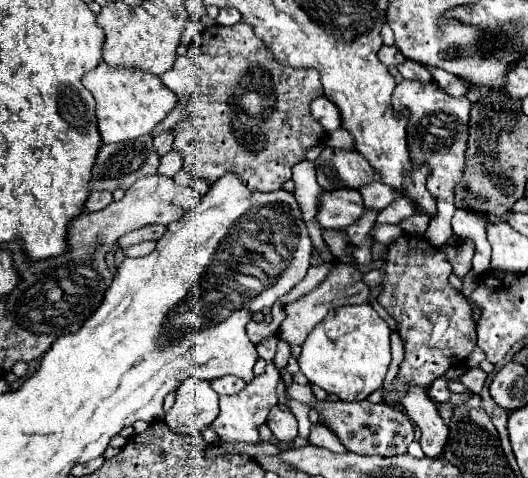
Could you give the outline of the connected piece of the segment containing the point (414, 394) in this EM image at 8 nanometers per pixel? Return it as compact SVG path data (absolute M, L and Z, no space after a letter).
M405 388L403 398L399 400L403 406L403 412L407 414L409 420L413 420L415 426L419 426L421 430L421 448L425 452L425 456L429 458L439 458L443 452L443 446L447 442L447 424L443 422L443 418L437 412L437 406L429 400L427 392L423 392L421 388Z

